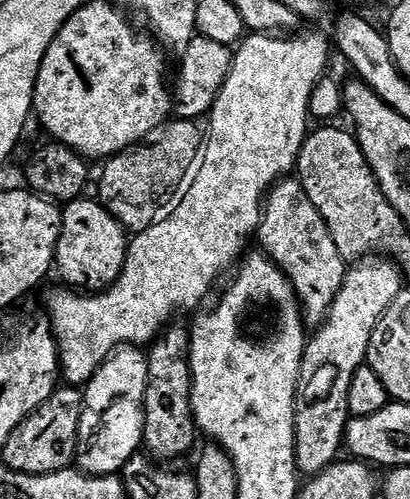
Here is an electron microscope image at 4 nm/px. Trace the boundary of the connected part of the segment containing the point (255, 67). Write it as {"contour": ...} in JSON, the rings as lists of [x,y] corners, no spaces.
{"contour":[[[314,31],[308,32],[307,35],[302,34],[298,33],[293,37],[275,37],[273,35],[254,33],[249,37],[243,38],[240,46],[233,52],[234,64],[228,73],[228,81],[224,81],[224,89],[220,89],[220,97],[216,101],[213,111],[208,116],[210,131],[208,127],[208,134],[204,139],[202,164],[200,165],[200,173],[196,173],[196,182],[192,184],[192,189],[188,189],[188,197],[184,197],[184,201],[180,201],[180,209],[176,209],[164,221],[160,221],[148,229],[137,232],[129,240],[124,269],[120,273],[118,280],[101,293],[79,293],[74,289],[61,289],[62,291],[50,291],[47,293],[46,307],[50,310],[48,318],[51,327],[54,329],[54,338],[58,341],[60,371],[67,384],[85,385],[89,383],[93,375],[100,369],[102,363],[123,345],[149,345],[153,343],[166,330],[171,320],[173,320],[170,318],[173,317],[174,311],[180,310],[181,307],[186,311],[190,311],[193,307],[200,306],[205,301],[206,294],[213,289],[218,275],[224,274],[230,266],[231,270],[243,258],[244,252],[247,250],[247,248],[245,249],[246,242],[249,239],[251,242],[255,238],[258,222],[262,220],[264,196],[279,179],[289,176],[298,166],[298,155],[302,152],[302,146],[308,134],[306,123],[309,124],[311,122],[310,98],[312,97],[312,89],[327,74],[326,66],[330,63],[330,51],[332,55],[331,40],[327,36],[325,39],[324,36],[317,35]]]}

